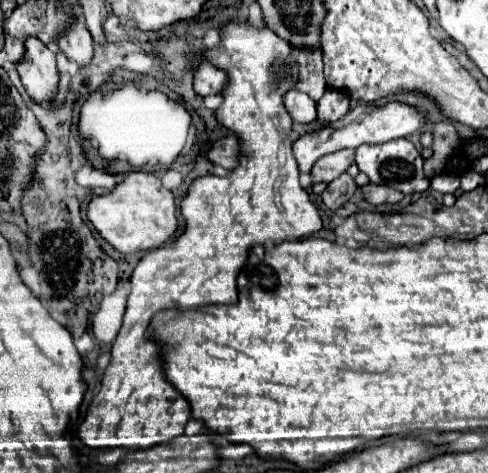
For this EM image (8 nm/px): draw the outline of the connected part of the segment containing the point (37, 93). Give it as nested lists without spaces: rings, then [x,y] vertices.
[[[28,39],[24,59],[16,65],[22,85],[36,101],[50,101],[58,89],[56,55],[40,39]]]

